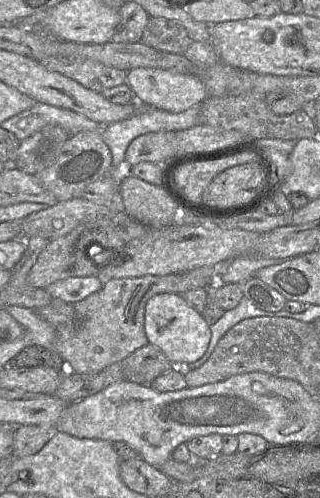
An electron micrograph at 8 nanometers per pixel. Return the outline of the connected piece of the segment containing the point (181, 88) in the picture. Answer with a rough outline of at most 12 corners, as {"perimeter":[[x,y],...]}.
{"perimeter":[[159,68],[126,72],[138,102],[167,112],[200,107],[201,78]]}

